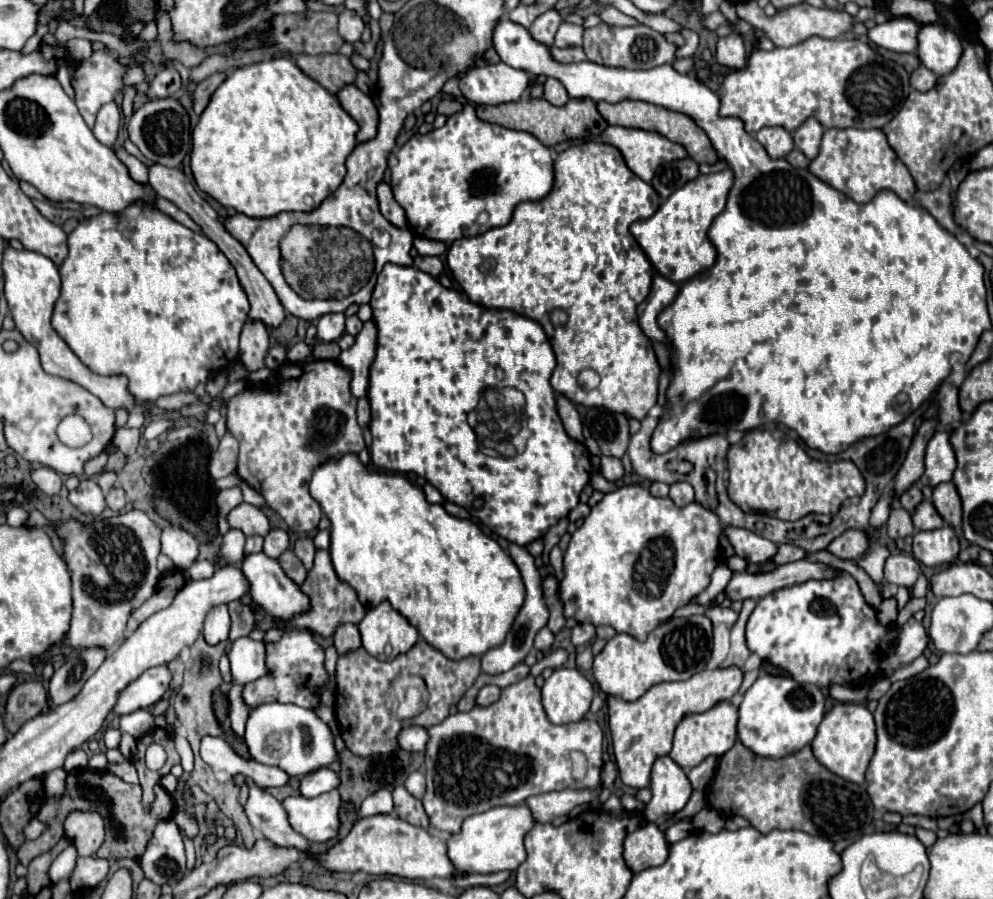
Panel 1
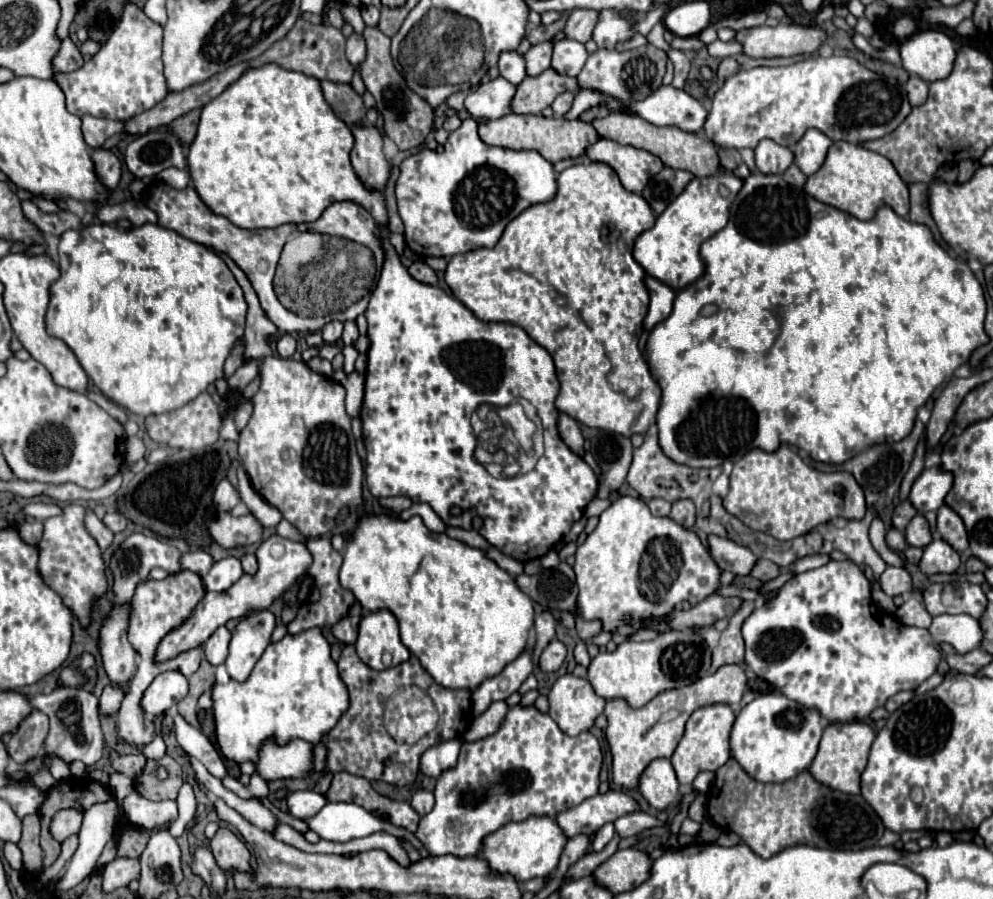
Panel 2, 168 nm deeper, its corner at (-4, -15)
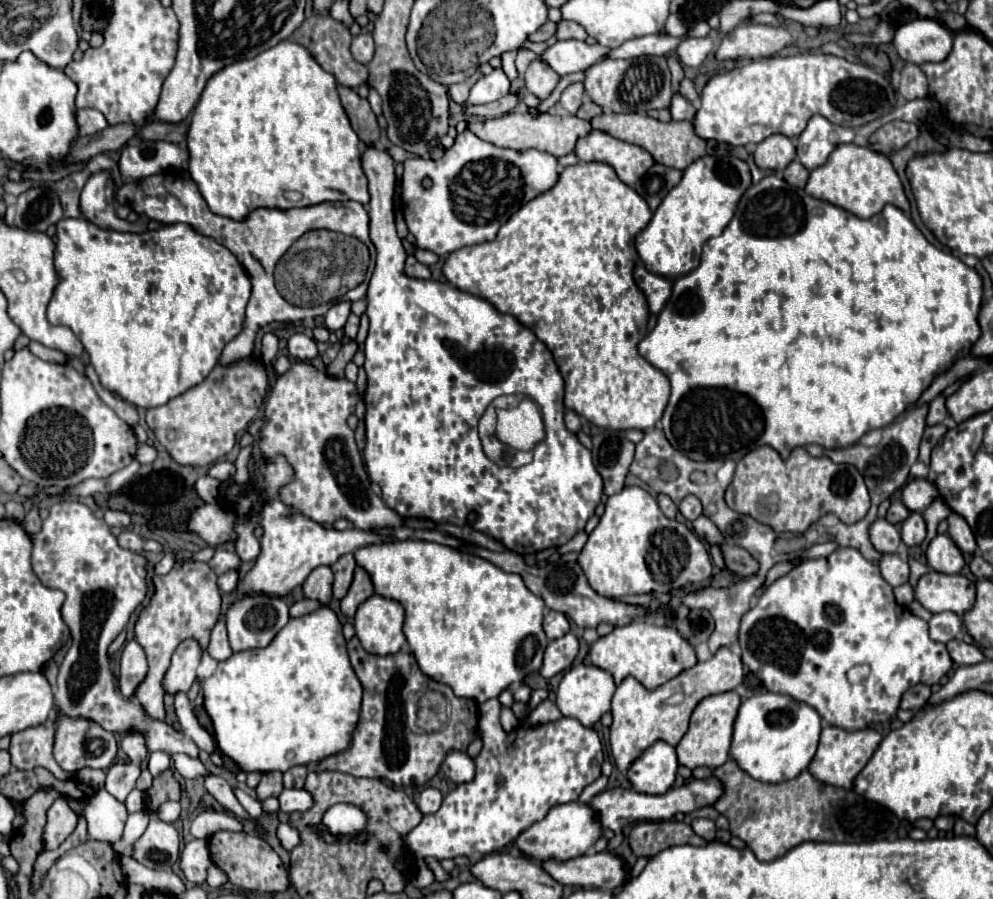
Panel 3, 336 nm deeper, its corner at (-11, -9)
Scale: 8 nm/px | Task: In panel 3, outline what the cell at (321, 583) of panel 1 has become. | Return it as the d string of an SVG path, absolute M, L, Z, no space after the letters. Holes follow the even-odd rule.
M351 553L343 555L337 563L331 565L333 573L335 573L335 583L333 583L333 597L335 599L343 599L351 581L353 581L353 569L355 569L355 559Z

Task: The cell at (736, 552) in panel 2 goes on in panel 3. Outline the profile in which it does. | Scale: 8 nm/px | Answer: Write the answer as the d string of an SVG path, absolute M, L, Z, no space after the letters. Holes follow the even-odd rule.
M705 515L697 517L697 521L693 521L691 525L693 525L693 533L695 533L701 541L713 543L713 545L719 545L719 543L721 543L721 535L719 535L717 527L715 527Z

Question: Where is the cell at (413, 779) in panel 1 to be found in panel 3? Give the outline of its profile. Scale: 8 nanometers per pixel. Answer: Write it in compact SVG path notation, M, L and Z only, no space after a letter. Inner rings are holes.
M425 787L419 795L419 803L417 807L421 809L423 815L429 815L429 813L435 813L439 807L441 807L441 801L443 801L443 795L439 789L433 789L433 787Z

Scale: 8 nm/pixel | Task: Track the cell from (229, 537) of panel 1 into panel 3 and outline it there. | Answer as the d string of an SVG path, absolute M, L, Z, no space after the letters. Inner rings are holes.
M227 571L227 573L223 573L223 575L217 579L217 585L219 585L221 591L231 593L231 591L237 587L237 571Z

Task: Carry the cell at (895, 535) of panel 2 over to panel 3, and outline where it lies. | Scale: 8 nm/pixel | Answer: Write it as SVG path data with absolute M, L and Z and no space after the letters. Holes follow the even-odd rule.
M877 519L869 527L869 539L879 553L895 553L899 543L901 543L899 529L895 525L887 523L885 519Z

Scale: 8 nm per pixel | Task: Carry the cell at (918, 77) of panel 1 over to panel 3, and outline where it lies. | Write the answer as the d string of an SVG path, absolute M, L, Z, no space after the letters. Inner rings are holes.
M905 63L905 67L901 69L899 93L901 93L901 97L905 97L907 101L927 97L927 77L925 77L925 73L923 73L917 65Z

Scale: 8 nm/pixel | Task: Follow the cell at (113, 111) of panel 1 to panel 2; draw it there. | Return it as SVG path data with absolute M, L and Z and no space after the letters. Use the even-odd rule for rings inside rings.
M96 147L92 153L92 161L96 167L96 173L100 175L100 181L112 191L122 175L122 163L118 159L118 155L110 149L104 147Z

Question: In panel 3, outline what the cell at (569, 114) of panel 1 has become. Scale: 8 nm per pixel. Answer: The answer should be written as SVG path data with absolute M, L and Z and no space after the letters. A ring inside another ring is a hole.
M509 113L497 119L485 119L485 121L475 121L475 119L467 119L465 121L465 129L473 131L477 137L481 137L483 141L489 141L497 147L507 147L507 149L517 149L517 151L525 151L525 149L537 149L537 151L547 151L553 157L561 157L567 155L575 149L575 143L579 137L585 137L591 131L591 123L583 121L579 117L573 115L549 115L549 113L541 113L541 115L531 115L531 113Z

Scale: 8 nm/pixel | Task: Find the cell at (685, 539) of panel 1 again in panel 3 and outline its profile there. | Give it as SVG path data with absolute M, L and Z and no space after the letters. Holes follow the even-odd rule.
M625 487L621 493L615 493L607 499L605 513L601 515L599 525L591 531L577 563L581 565L591 589L605 597L643 595L651 591L669 593L671 589L679 589L685 583L699 583L711 577L711 559L697 535L687 525L667 519L661 513L657 501L641 487Z

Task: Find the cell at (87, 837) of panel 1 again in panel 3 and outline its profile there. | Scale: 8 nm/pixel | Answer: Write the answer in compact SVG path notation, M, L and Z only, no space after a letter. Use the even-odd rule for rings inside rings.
M61 797L57 799L47 811L47 823L43 829L43 849L55 849L61 845L75 829L77 815L71 811L67 801Z

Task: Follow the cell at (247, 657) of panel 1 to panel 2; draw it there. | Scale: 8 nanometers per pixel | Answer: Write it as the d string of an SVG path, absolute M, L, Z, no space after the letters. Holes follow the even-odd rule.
M258 611L248 615L234 631L230 641L230 655L226 659L226 669L230 679L246 681L256 661L262 657L270 643L270 635L276 627L276 619L270 611Z

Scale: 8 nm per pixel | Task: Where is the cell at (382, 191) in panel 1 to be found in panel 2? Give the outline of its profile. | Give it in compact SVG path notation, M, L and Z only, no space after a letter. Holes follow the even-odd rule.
M274 63L258 67L258 69L248 69L236 83L232 83L222 95L218 95L216 99L212 99L208 105L202 107L202 115L200 115L200 123L198 123L198 133L196 139L190 145L190 153L188 153L188 167L190 167L190 177L192 183L200 195L200 199L216 213L216 215L224 215L226 219L230 219L236 227L242 229L260 229L260 227L280 227L284 223L312 223L316 221L322 211L330 205L332 201L356 201L362 207L366 207L366 211L376 219L378 225L388 229L388 211L386 211L386 199L384 193L378 189L368 189L356 175L352 163L350 163L350 151L354 147L354 137L352 131L348 129L346 123L342 123L334 111L330 109L330 105L326 103L322 89L320 89L320 81L314 77L308 77L304 73L296 73L296 71L288 71L282 69Z

